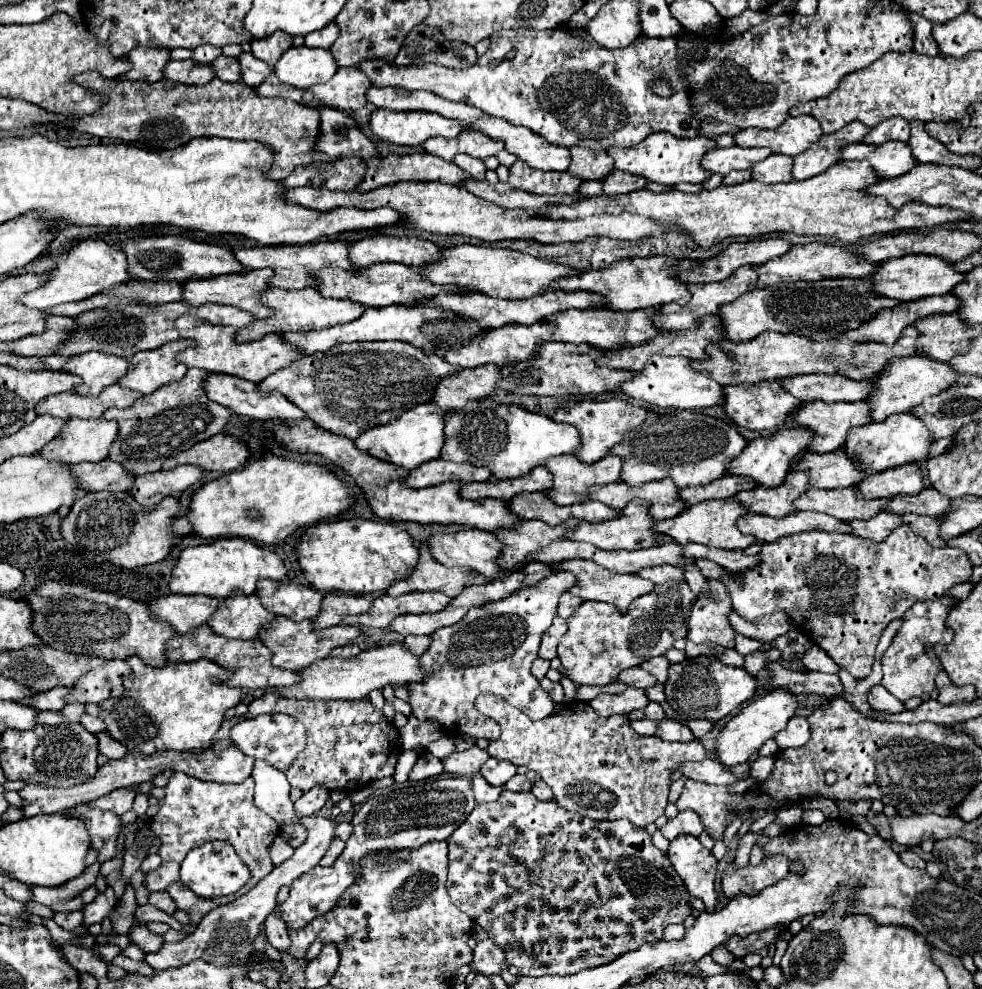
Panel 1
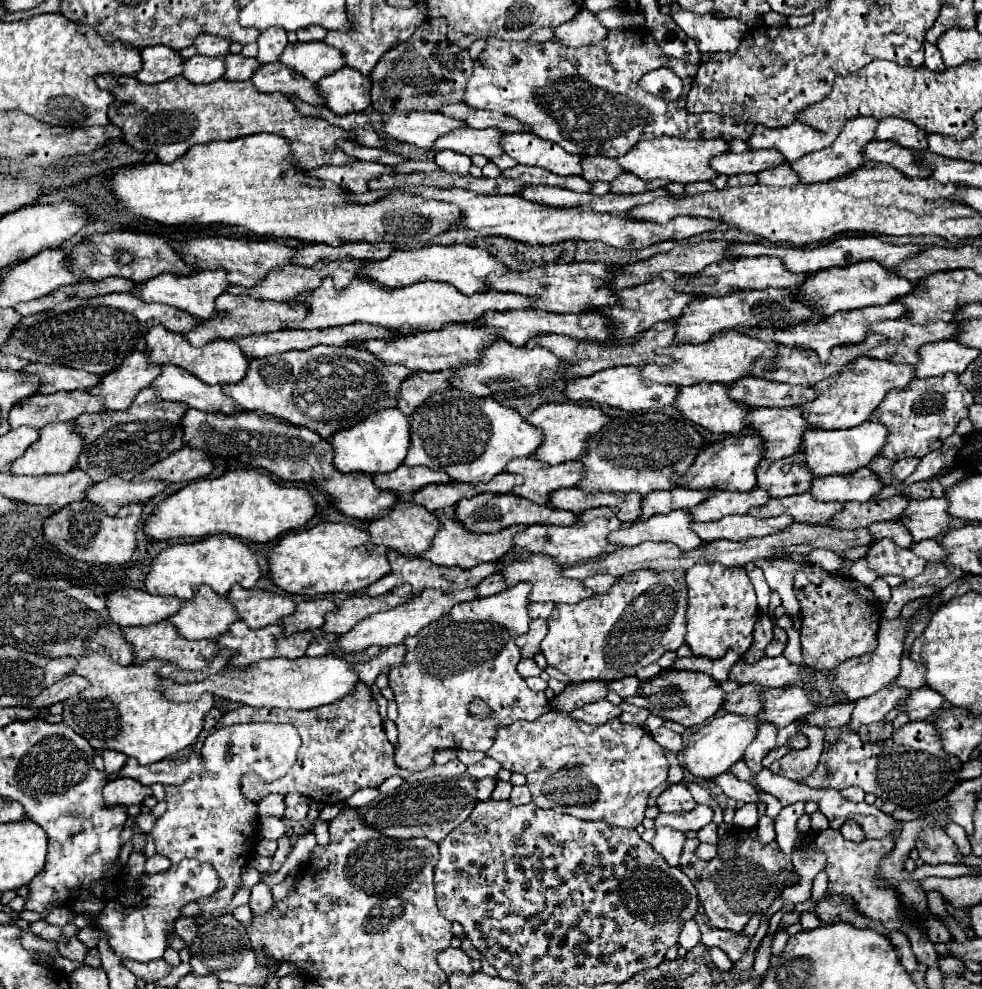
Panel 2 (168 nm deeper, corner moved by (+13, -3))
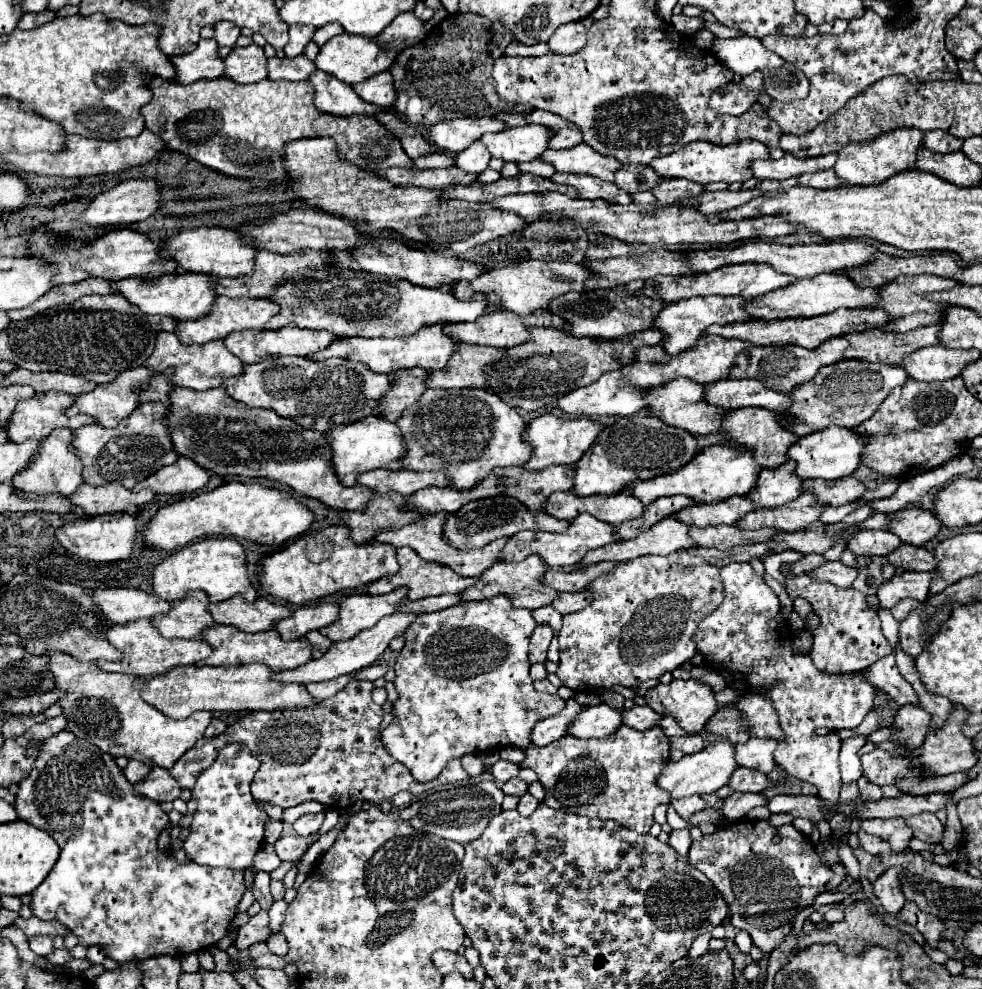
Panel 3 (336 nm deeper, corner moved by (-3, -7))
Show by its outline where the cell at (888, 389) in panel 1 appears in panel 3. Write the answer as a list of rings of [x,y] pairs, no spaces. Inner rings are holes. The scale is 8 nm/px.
[[[840,360],[832,364],[832,368],[820,368],[820,372],[808,384],[804,384],[804,388],[798,388],[792,394],[796,404],[792,404],[790,414],[800,416],[802,420],[796,432],[798,436],[808,436],[832,424],[844,428],[856,428],[868,418],[872,418],[878,406],[884,402],[884,398],[896,386],[902,386],[906,380],[908,372],[902,366],[878,364],[866,360]]]

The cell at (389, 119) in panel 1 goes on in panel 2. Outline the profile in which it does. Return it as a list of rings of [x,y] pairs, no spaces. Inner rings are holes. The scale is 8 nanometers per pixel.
[[[408,112],[408,114],[394,114],[392,118],[384,120],[384,132],[398,142],[408,142],[424,150],[432,150],[432,144],[456,130],[466,126],[462,120],[442,116],[440,112]]]

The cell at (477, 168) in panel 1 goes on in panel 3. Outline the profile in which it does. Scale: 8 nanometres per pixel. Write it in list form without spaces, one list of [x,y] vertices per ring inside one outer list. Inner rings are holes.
[[[474,142],[464,152],[456,154],[456,166],[470,174],[480,174],[482,170],[486,170],[488,160],[490,160],[490,152],[484,148],[482,142]]]

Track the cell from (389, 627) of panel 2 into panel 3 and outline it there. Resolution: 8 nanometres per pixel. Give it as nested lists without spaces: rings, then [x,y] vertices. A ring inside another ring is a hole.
[[[388,614],[384,616],[374,628],[370,630],[364,630],[360,632],[360,636],[352,638],[352,640],[342,640],[342,642],[334,642],[332,648],[322,656],[322,658],[316,658],[316,660],[310,660],[308,664],[296,668],[296,670],[286,670],[286,672],[280,672],[278,676],[274,676],[274,680],[280,680],[280,682],[302,682],[302,684],[310,684],[310,682],[322,682],[322,680],[332,680],[332,678],[338,678],[342,674],[352,674],[352,672],[358,672],[366,666],[370,666],[378,656],[382,656],[382,652],[390,646],[390,642],[404,634],[408,630],[408,626],[418,618],[420,614]]]

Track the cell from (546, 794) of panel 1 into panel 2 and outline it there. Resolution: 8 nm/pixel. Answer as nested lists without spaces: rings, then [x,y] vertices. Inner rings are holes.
[[[514,786],[512,794],[510,794],[510,804],[520,806],[520,804],[528,804],[528,802],[532,802],[532,796],[530,796],[528,788],[526,786]]]

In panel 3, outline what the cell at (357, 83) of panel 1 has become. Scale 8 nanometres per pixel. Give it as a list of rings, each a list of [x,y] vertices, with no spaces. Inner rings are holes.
[[[380,72],[370,78],[366,78],[360,84],[352,86],[354,92],[368,104],[376,104],[380,108],[390,108],[396,100],[394,86],[392,86],[392,74],[390,72]]]

